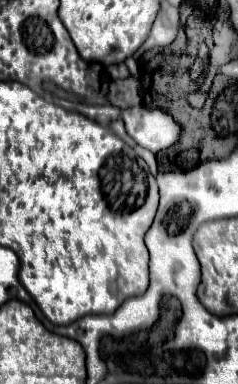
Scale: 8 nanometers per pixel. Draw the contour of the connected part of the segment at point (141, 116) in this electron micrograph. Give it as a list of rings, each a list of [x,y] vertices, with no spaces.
[[[143,106],[127,108],[121,112],[127,134],[143,148],[151,152],[173,146],[179,138],[179,124],[161,110],[147,110]]]

